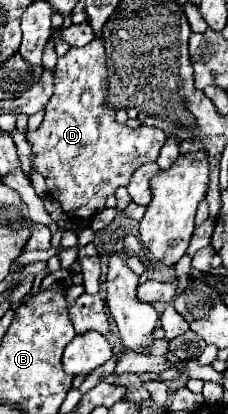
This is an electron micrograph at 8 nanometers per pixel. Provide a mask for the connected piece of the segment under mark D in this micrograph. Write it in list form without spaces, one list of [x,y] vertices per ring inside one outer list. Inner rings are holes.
[[[94,39],[86,47],[70,47],[64,57],[58,57],[56,69],[56,91],[50,97],[44,109],[44,121],[36,131],[26,133],[28,143],[34,151],[34,171],[46,177],[48,193],[56,201],[60,201],[64,213],[74,219],[90,219],[104,209],[106,197],[112,195],[118,187],[126,187],[132,179],[132,173],[146,163],[154,163],[160,155],[160,149],[166,141],[162,129],[140,125],[138,129],[130,129],[114,121],[114,111],[104,105],[106,99],[106,55],[104,55],[104,41]]]

